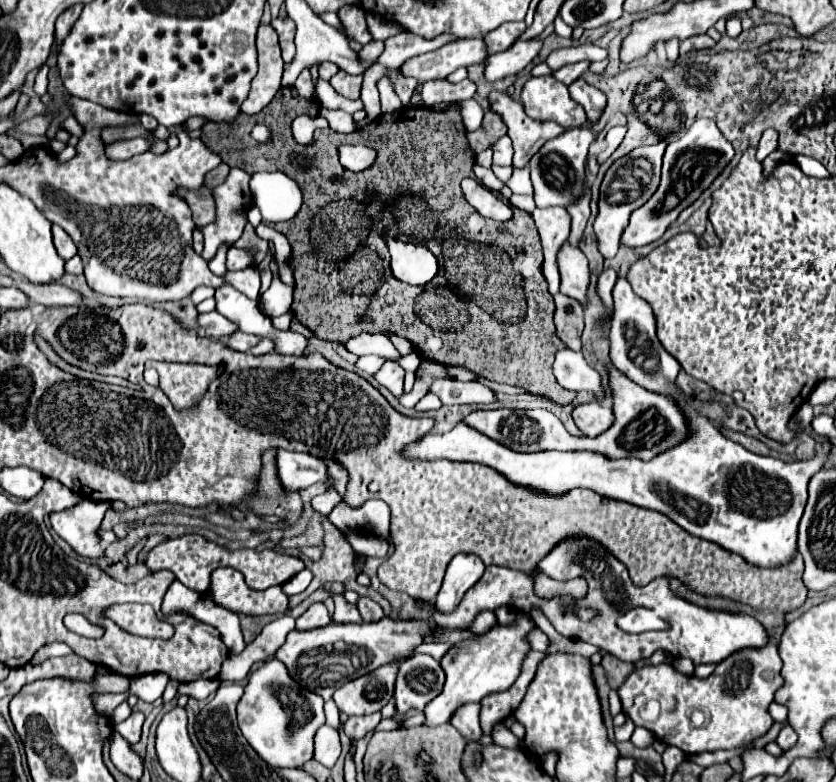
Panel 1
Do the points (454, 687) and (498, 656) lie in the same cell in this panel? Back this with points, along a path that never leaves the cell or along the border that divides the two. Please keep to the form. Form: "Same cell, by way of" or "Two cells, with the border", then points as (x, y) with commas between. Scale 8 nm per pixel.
Same cell, by way of (476, 669)

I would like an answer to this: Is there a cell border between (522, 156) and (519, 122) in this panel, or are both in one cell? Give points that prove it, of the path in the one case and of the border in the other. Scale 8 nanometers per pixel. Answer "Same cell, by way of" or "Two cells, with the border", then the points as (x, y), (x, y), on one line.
Same cell, by way of (521, 139)

